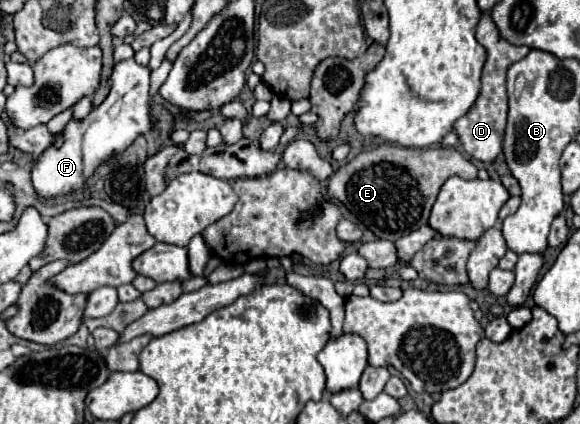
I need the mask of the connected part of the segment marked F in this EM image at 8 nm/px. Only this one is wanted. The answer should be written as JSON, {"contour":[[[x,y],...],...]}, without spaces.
{"contour":[[[126,59],[114,65],[112,89],[102,105],[94,107],[84,119],[70,119],[60,133],[62,145],[48,147],[34,163],[30,181],[38,197],[50,201],[58,195],[70,195],[84,187],[84,183],[94,175],[94,171],[108,161],[114,161],[128,149],[136,137],[146,135],[152,129],[150,117],[150,73],[148,67],[138,65],[134,59]]]}

